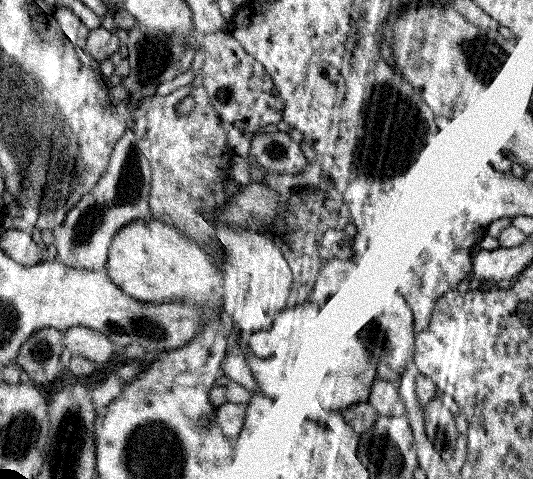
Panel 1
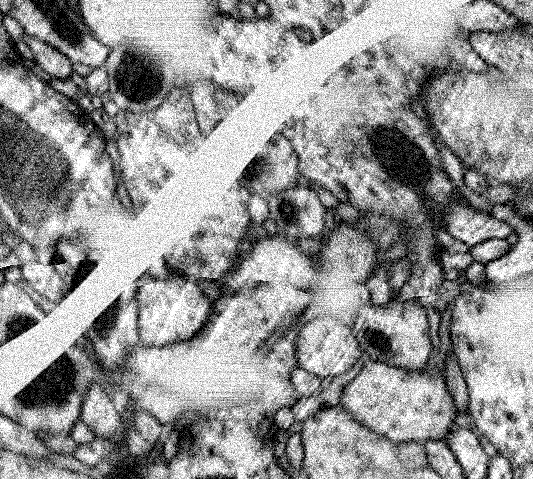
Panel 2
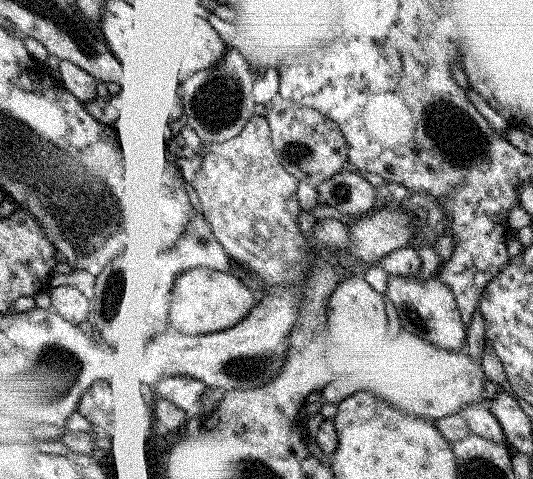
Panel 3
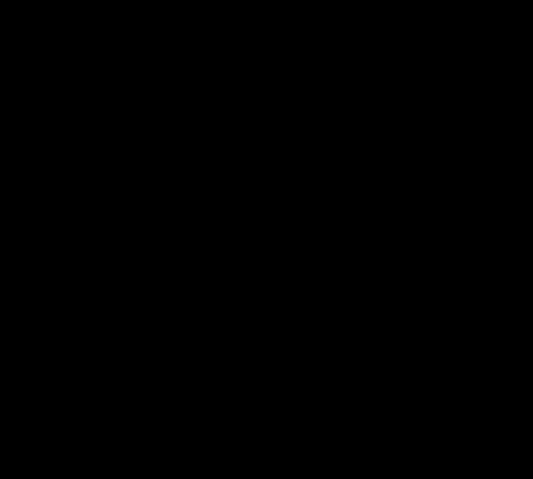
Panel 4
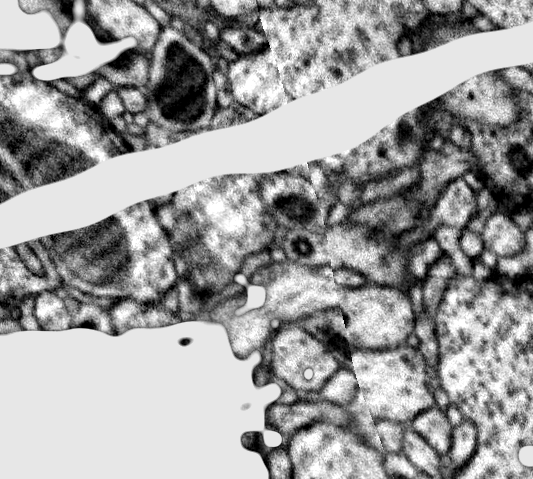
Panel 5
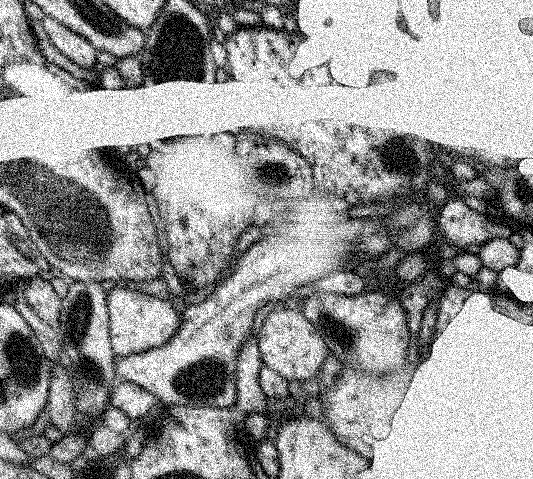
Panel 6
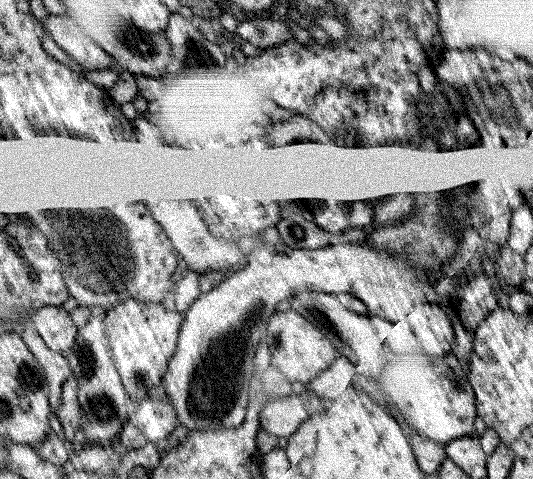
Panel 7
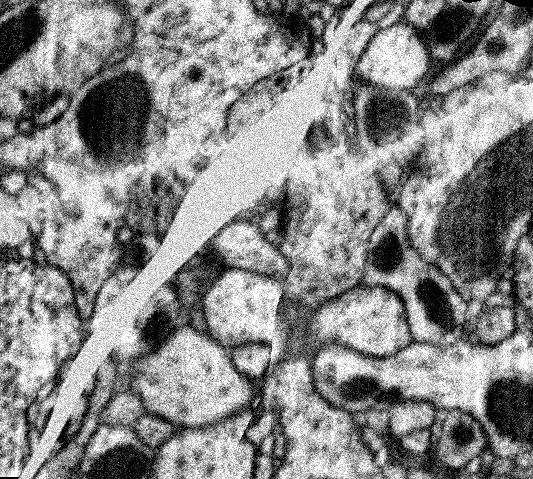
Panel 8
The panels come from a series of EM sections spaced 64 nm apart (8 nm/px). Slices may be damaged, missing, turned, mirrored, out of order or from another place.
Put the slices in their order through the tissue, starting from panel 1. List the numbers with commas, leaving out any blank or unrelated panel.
1, 8, 3, 2, 6, 5, 7

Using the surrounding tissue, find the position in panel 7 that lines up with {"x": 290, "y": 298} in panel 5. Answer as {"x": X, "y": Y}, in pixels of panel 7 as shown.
{"x": 287, "y": 277}

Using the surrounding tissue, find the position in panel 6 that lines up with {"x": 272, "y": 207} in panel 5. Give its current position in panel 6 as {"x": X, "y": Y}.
{"x": 258, "y": 178}

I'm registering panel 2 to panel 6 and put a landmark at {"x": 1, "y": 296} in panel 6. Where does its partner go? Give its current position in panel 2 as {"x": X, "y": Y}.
{"x": 5, "y": 274}

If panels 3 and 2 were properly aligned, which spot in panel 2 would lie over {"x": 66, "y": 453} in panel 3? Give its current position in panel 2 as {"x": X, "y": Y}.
{"x": 69, "y": 465}

